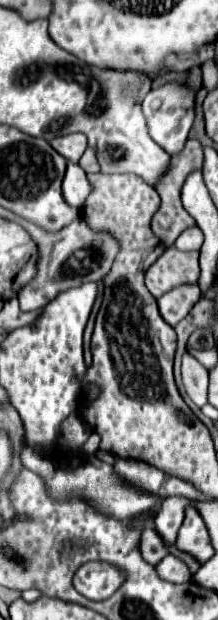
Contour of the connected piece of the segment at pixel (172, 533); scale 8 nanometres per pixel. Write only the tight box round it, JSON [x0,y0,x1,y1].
[155,496,191,544]

